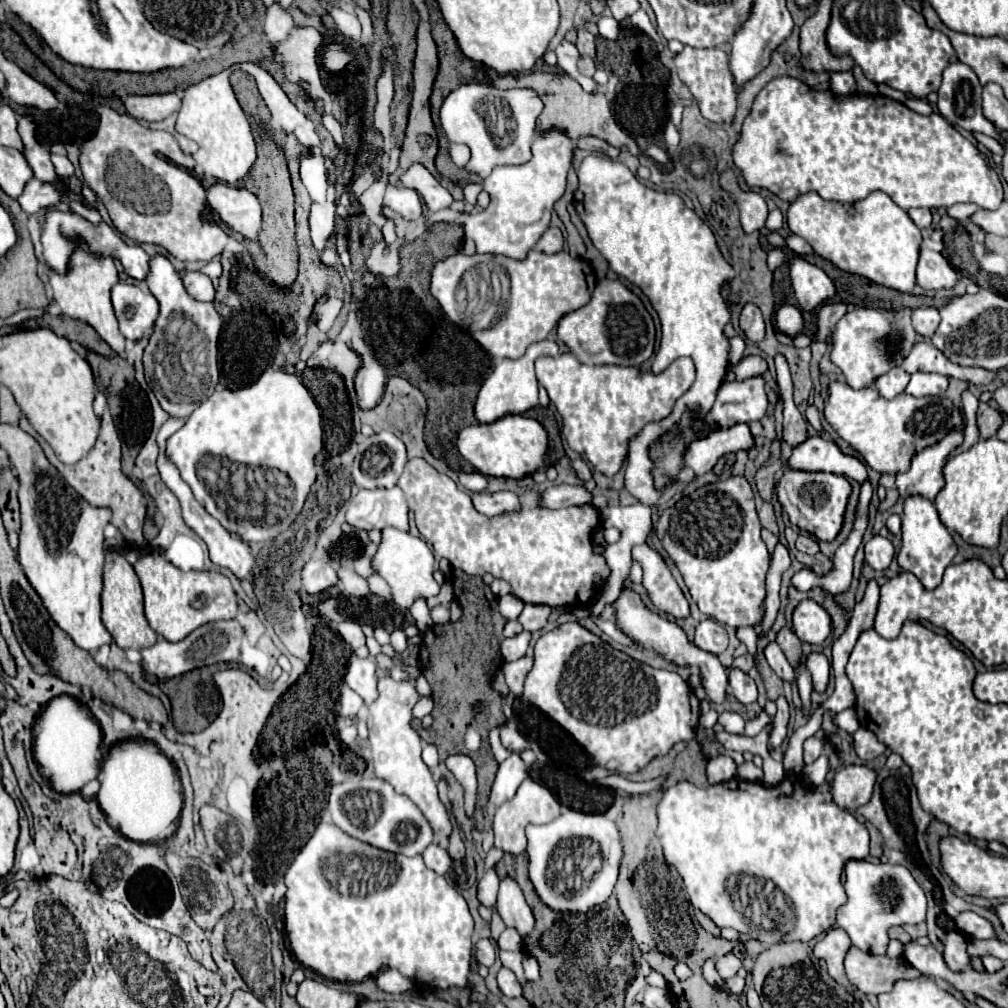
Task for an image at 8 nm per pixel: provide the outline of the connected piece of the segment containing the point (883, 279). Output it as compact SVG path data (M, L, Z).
M808 192L790 204L786 218L796 236L802 236L816 254L840 270L860 274L900 292L912 292L922 234L908 212L894 204L888 194L872 192L858 202L826 202L816 192Z

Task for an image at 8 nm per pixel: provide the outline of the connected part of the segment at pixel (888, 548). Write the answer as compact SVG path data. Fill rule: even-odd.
M872 536L864 544L864 562L874 570L886 570L894 558L894 546L888 538Z

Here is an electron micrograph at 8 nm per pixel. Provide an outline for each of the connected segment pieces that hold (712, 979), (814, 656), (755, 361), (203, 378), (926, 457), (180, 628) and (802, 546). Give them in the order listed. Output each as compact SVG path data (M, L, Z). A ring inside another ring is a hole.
M706 960L706 962L704 962L702 976L704 976L704 980L706 980L708 984L712 984L712 986L722 986L722 984L724 984L724 982L722 982L722 978L718 976L716 968L714 968L714 960Z
M810 652L810 654L806 654L804 660L800 660L800 664L804 664L806 670L812 674L814 690L818 694L822 694L828 686L828 680L830 680L830 662L828 662L828 658L822 652Z
M744 356L738 364L734 364L736 380L746 380L752 376L760 376L766 372L766 360L760 356Z
M156 256L152 258L150 268L152 272L146 282L160 304L160 314L150 336L150 344L144 350L144 374L160 406L172 418L186 418L208 398L210 388L214 392L218 384L216 354L222 320L212 302L198 302L186 294L182 278L170 260Z
M964 426L962 430L950 430L938 444L920 450L912 458L912 466L908 472L896 476L896 486L902 500L912 494L924 494L924 498L928 500L936 498L936 494L944 486L942 468L946 464L946 456L962 442L962 432Z
M152 552L144 554L134 570L140 578L144 590L144 614L150 628L164 636L168 642L178 642L186 638L198 626L212 620L228 620L236 616L236 594L226 576L216 572L182 572L174 564L170 564L162 554Z
M798 536L796 548L802 550L802 552L808 552L808 554L816 554L818 552L818 542L810 536Z

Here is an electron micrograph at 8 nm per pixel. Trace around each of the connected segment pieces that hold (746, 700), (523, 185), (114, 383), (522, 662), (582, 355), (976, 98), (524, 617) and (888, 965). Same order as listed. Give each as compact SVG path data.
M728 668L728 686L730 686L730 692L732 696L742 702L742 704L750 704L750 702L756 702L756 684L754 680L742 672L740 668Z
M560 128L540 130L532 144L532 158L520 166L496 166L484 180L490 204L478 214L462 214L466 238L476 242L478 254L502 254L514 260L526 258L528 250L548 228L552 206L562 198L566 174L574 164L574 144Z
M72 342L72 346L92 366L96 386L108 398L108 406L110 406L110 412L114 416L114 424L116 424L118 434L124 442L124 446L122 446L122 470L124 470L124 474L130 476L130 472L134 468L134 460L136 460L136 456L138 456L138 452L140 452L142 444L146 442L146 438L150 434L150 428L152 428L152 410L150 410L148 396L142 392L142 388L134 380L134 366L130 366L122 356L116 354L112 358L104 358L100 354L80 346L78 342Z
M522 656L522 658L514 660L514 662L506 662L504 664L502 672L504 672L506 684L508 684L508 688L510 688L510 692L514 696L520 696L522 694L524 680L526 680L530 668L532 668L532 658L530 656Z
M600 280L592 294L592 300L566 314L558 322L558 338L566 342L572 354L578 356L582 364L600 366L600 364L620 364L620 366L640 366L654 352L654 322L646 312L644 304L636 294L632 294L618 280Z
M952 62L944 68L942 86L938 90L938 110L956 128L964 128L968 132L982 132L996 140L1000 138L998 130L982 114L982 86L980 86L980 82L978 82L974 70L962 62Z
M526 604L522 614L518 616L520 624L530 632L542 630L548 624L548 618L550 618L550 606L544 604Z
M850 948L844 960L848 980L862 994L884 994L892 990L898 980L904 978L920 978L922 974L902 958L888 956L868 956L858 948Z

